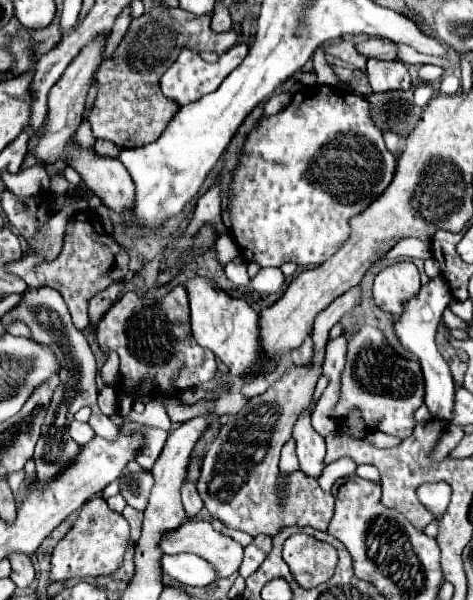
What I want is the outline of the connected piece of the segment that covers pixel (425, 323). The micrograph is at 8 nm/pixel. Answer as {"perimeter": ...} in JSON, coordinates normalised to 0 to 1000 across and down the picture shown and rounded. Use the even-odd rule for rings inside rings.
{"perimeter":[[[932,460],[911,465],[905,475],[890,477],[888,490],[879,497],[858,503],[850,527],[841,527],[841,533],[829,540],[841,567],[888,600],[892,617],[896,617],[896,633],[901,633],[901,667],[896,670],[901,670],[913,697],[939,703],[943,713],[956,707],[964,647],[960,647],[960,633],[956,633],[943,600],[922,583],[918,560],[922,560],[926,537],[934,533],[934,520],[951,500],[956,500],[956,490],[951,490],[947,472]]]}

